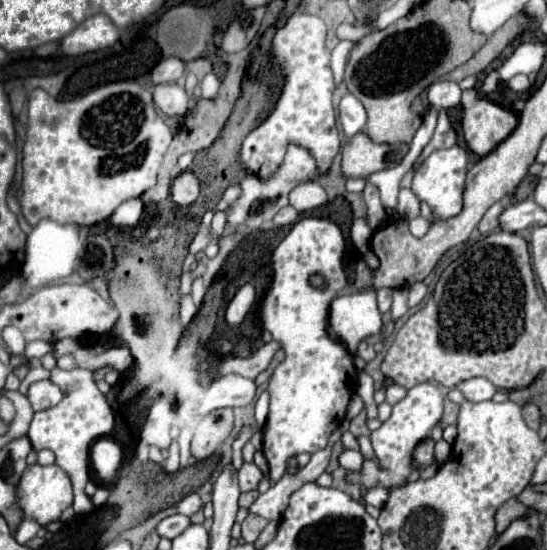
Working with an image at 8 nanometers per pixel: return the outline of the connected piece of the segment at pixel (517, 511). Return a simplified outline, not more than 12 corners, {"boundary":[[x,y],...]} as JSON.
{"boundary":[[516,498],[508,500],[496,514],[500,534],[514,518],[526,514]]}

